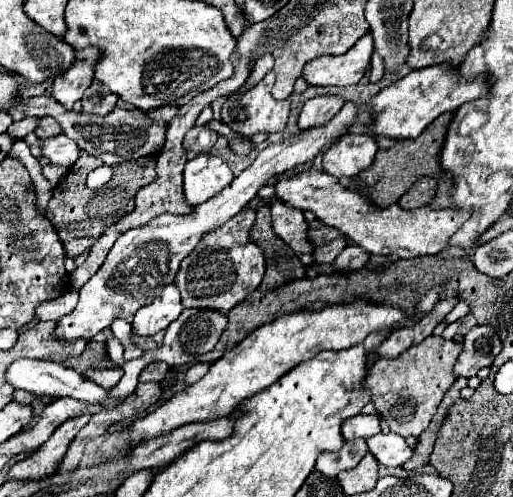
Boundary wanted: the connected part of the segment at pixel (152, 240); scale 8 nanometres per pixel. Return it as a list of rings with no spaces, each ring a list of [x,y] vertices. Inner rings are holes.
[[[349,101],[331,121],[327,121],[327,125],[301,131],[289,139],[283,139],[279,143],[271,143],[269,147],[265,147],[249,169],[237,175],[231,181],[231,185],[223,189],[221,193],[217,193],[211,201],[197,205],[193,213],[161,215],[149,221],[147,225],[141,225],[123,233],[115,241],[101,269],[81,287],[77,307],[69,315],[57,321],[53,337],[59,341],[67,341],[67,343],[73,343],[77,339],[91,341],[97,333],[111,327],[115,319],[125,319],[127,323],[131,323],[137,309],[141,309],[143,305],[149,305],[167,285],[173,283],[181,261],[195,249],[195,245],[201,241],[205,233],[209,233],[211,229],[223,225],[233,215],[237,215],[257,195],[257,191],[265,185],[267,179],[279,173],[285,173],[297,165],[303,165],[307,161],[313,161],[325,147],[329,147],[339,137],[349,133],[349,127],[355,123],[355,119],[357,119],[357,105]]]

